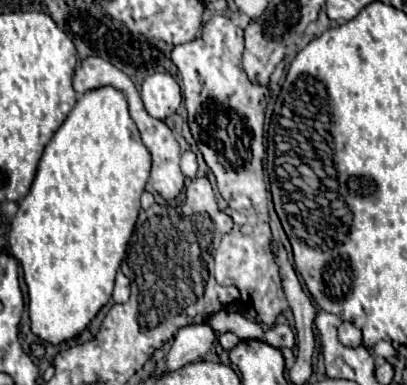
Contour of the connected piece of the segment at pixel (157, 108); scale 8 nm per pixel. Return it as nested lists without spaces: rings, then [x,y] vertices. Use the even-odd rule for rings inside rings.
[[[154,73],[146,77],[140,87],[140,97],[148,115],[160,121],[174,115],[182,103],[180,85],[176,79],[172,79],[170,73]]]

